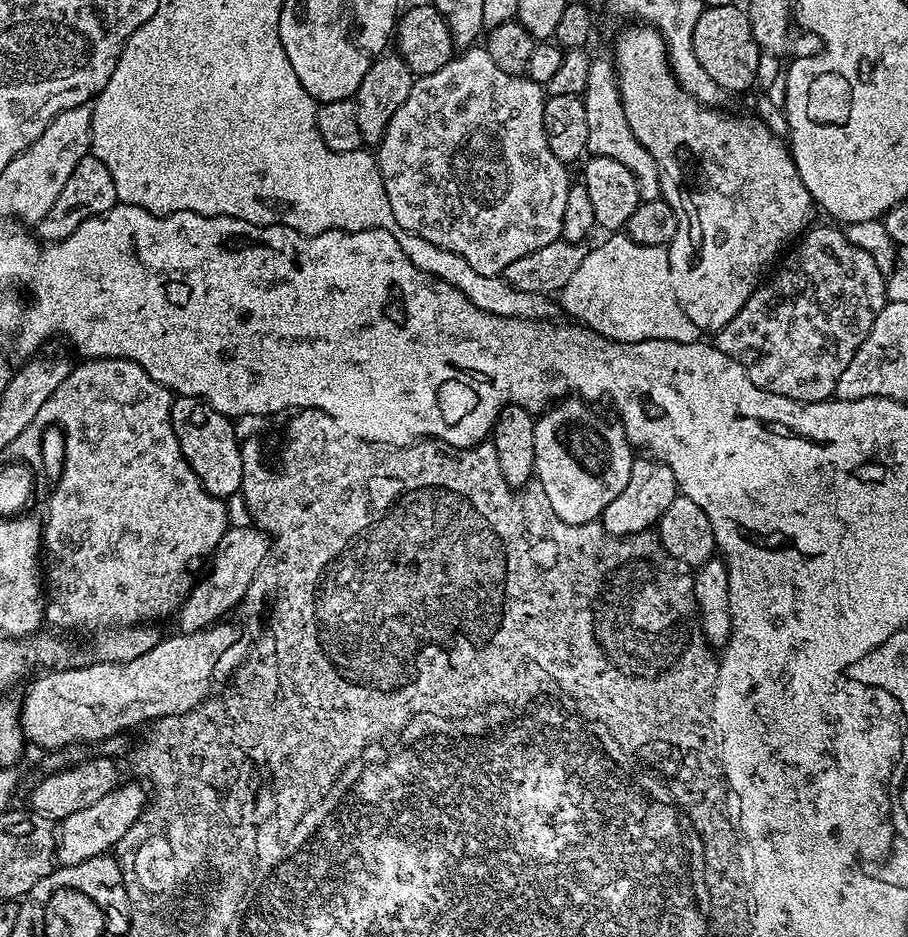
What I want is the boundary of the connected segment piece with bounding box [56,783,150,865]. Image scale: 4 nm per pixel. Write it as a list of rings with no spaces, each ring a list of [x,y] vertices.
[[[121,783],[110,794],[98,798],[94,806],[86,806],[86,810],[78,810],[66,819],[59,821],[58,839],[56,841],[56,858],[61,865],[77,864],[95,856],[111,853],[119,845],[120,840],[134,826],[136,820],[145,815],[150,796],[140,784]]]

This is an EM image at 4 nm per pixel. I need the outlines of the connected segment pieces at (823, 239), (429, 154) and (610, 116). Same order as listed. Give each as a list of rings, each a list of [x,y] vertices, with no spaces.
[[[809,227],[799,237],[798,243],[787,253],[787,256],[788,268],[782,269],[773,280],[768,278],[761,283],[760,287],[753,292],[751,298],[746,302],[746,306],[742,306],[742,310],[738,310],[738,314],[734,314],[734,318],[730,318],[730,322],[721,332],[715,333],[714,343],[718,350],[722,350],[722,354],[734,358],[734,362],[742,365],[750,378],[750,382],[754,382],[754,386],[764,388],[774,394],[782,394],[786,398],[797,400],[803,404],[809,404],[810,402],[827,400],[835,393],[838,378],[842,378],[842,370],[846,370],[846,366],[850,366],[850,358],[854,358],[858,346],[862,346],[862,342],[866,342],[866,334],[870,334],[870,330],[874,326],[874,318],[878,318],[878,314],[884,309],[888,300],[888,286],[886,273],[878,266],[878,262],[874,262],[874,258],[870,258],[870,254],[866,250],[854,246],[847,234],[841,229],[839,232],[836,228]]]
[[[482,46],[461,51],[450,63],[442,66],[442,70],[434,70],[434,74],[413,79],[410,94],[406,94],[406,102],[394,110],[394,118],[390,118],[384,137],[374,152],[376,165],[382,174],[382,186],[386,190],[390,210],[394,210],[394,218],[398,218],[398,226],[418,234],[418,238],[426,238],[426,242],[434,242],[434,246],[442,250],[450,250],[466,258],[466,262],[470,262],[478,274],[487,276],[499,276],[506,270],[506,266],[510,266],[510,262],[518,262],[518,258],[534,254],[534,250],[542,250],[542,246],[550,246],[550,242],[561,239],[562,214],[566,210],[570,177],[564,169],[567,168],[565,161],[554,158],[554,150],[550,150],[546,142],[545,99],[546,92],[541,85],[535,84],[524,74],[506,74],[506,70],[501,70]]]
[[[593,59],[590,66],[590,78],[586,78],[586,90],[582,97],[586,106],[586,142],[588,152],[602,158],[614,158],[622,162],[630,174],[634,174],[634,182],[638,182],[641,200],[659,200],[660,183],[658,182],[658,165],[650,158],[650,150],[634,138],[634,130],[630,130],[630,122],[626,122],[626,110],[616,85],[616,65],[611,59]]]

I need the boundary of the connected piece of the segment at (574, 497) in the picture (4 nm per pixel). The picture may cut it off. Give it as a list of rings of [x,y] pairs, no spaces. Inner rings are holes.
[[[564,398],[535,417],[535,479],[546,490],[554,514],[567,524],[590,524],[603,517],[606,506],[630,482],[634,449],[623,426],[595,412],[583,398]]]

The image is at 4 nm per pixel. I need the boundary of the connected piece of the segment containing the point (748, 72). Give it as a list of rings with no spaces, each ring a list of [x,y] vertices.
[[[736,2],[705,8],[698,18],[698,26],[694,26],[694,54],[698,54],[702,70],[706,70],[706,74],[710,74],[710,78],[728,94],[746,91],[760,72],[760,47],[754,38],[754,30],[750,30],[747,11],[741,5],[739,8]]]

